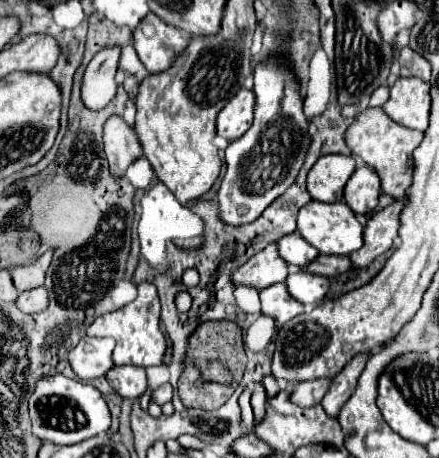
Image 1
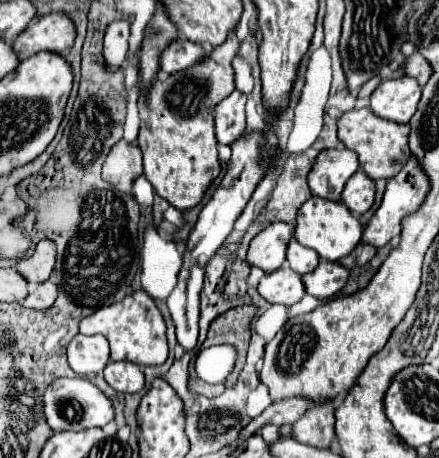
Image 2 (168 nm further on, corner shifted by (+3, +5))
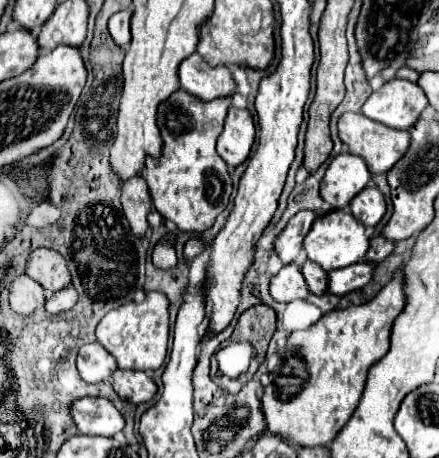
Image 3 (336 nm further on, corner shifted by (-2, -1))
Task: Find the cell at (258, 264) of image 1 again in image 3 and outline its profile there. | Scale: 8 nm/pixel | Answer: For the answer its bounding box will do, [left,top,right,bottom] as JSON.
[275,210,317,264]

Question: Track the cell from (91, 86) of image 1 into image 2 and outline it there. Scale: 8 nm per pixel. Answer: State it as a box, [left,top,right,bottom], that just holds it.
[104,20,130,72]

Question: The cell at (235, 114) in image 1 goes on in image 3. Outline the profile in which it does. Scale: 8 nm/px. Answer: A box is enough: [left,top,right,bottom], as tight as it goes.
[217,108,255,166]

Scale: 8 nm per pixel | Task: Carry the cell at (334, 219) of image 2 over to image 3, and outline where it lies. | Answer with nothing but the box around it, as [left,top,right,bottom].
[303,210,369,272]

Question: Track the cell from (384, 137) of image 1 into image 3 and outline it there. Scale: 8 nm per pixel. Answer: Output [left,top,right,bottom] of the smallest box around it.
[339,114,409,174]

